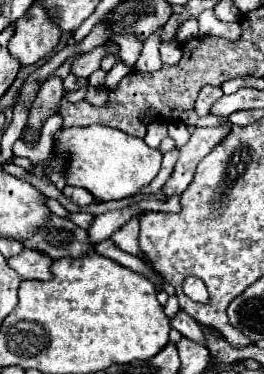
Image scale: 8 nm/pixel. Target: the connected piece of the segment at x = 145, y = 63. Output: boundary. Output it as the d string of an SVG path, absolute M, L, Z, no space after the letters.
M161 26L155 34L151 34L151 38L147 38L147 42L145 42L145 46L141 51L141 56L139 56L137 64L135 64L135 68L139 72L151 73L161 68L161 58L159 58L161 42L159 42L159 36L163 34L163 30L165 30L165 26Z

